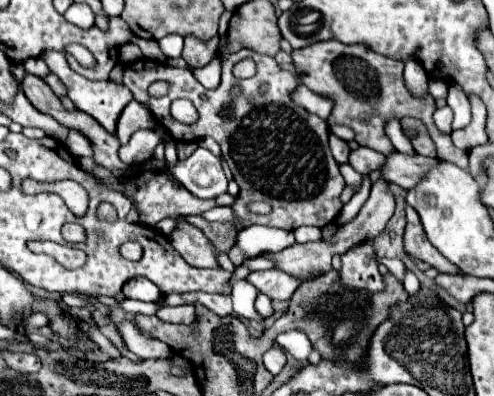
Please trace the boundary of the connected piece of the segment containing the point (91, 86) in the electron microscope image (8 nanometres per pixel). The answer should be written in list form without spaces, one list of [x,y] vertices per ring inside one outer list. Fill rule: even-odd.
[[[50,50],[50,52],[42,54],[42,60],[48,64],[48,68],[52,70],[52,74],[56,74],[56,76],[66,84],[66,88],[68,88],[68,98],[76,104],[76,108],[82,110],[82,112],[86,112],[86,114],[90,114],[90,116],[92,116],[96,122],[100,122],[110,134],[114,134],[114,130],[116,130],[116,120],[118,120],[122,108],[132,100],[132,92],[126,90],[124,86],[114,84],[112,80],[100,80],[100,82],[84,80],[84,76],[80,76],[80,74],[76,74],[76,72],[70,70],[66,58],[64,58],[60,52],[52,52],[52,50]]]

